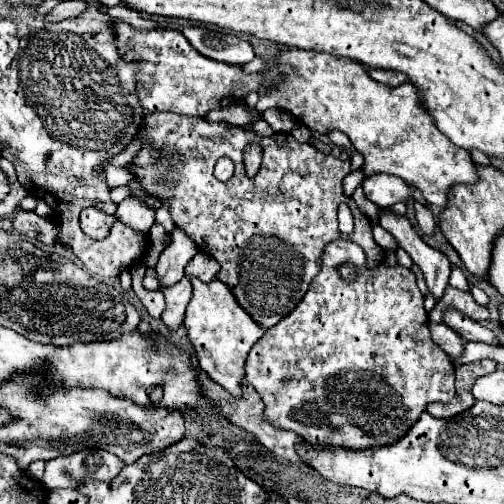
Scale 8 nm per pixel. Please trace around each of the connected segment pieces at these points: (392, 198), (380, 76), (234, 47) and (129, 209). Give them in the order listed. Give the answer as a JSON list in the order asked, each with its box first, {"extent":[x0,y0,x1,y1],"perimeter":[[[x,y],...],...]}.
[{"extent":[362,173,412,207],"perimeter":[[[384,173],[370,175],[364,179],[362,187],[366,197],[374,201],[378,207],[390,207],[400,201],[406,203],[412,197],[410,185],[404,183],[404,179],[394,175],[384,175]]]},{"extent":[368,69,408,87],"perimeter":[[[370,69],[368,75],[370,75],[374,81],[384,83],[384,85],[388,85],[388,87],[398,87],[398,85],[402,85],[402,83],[408,81],[408,75],[396,73],[396,71],[386,71],[386,69]]]},{"extent":[180,25,254,65],"perimeter":[[[182,25],[180,31],[188,43],[208,59],[232,65],[244,65],[254,59],[254,47],[236,35],[194,25]]]},{"extent":[118,197,154,231],"perimeter":[[[128,197],[118,205],[118,217],[138,231],[148,231],[154,223],[154,207],[150,207],[146,201],[140,201],[138,197]]]}]

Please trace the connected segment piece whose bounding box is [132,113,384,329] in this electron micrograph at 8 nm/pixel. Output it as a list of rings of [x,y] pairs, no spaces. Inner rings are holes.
[[[148,113],[144,125],[148,131],[148,139],[144,143],[144,149],[132,161],[132,165],[136,165],[134,169],[136,177],[142,181],[144,189],[150,195],[156,195],[166,205],[170,205],[174,225],[182,227],[196,243],[202,243],[200,249],[220,263],[216,279],[220,279],[230,287],[238,303],[264,329],[276,325],[302,301],[308,285],[320,273],[320,257],[324,255],[326,243],[334,239],[350,239],[364,249],[368,257],[368,267],[380,265],[384,261],[384,249],[374,241],[372,223],[368,215],[364,215],[356,207],[356,201],[348,197],[342,189],[342,181],[352,169],[350,159],[342,161],[338,157],[324,155],[310,143],[298,143],[288,133],[278,133],[274,137],[258,137],[230,123],[210,123],[204,119],[192,119],[188,115],[184,117],[172,113]],[[254,141],[262,147],[262,167],[252,181],[246,177],[242,155],[244,149]],[[222,155],[230,157],[236,165],[234,177],[226,183],[214,177],[214,165]],[[346,199],[350,199],[348,205],[354,213],[354,231],[350,235],[344,235],[338,229],[338,215],[336,215],[338,205]]]

